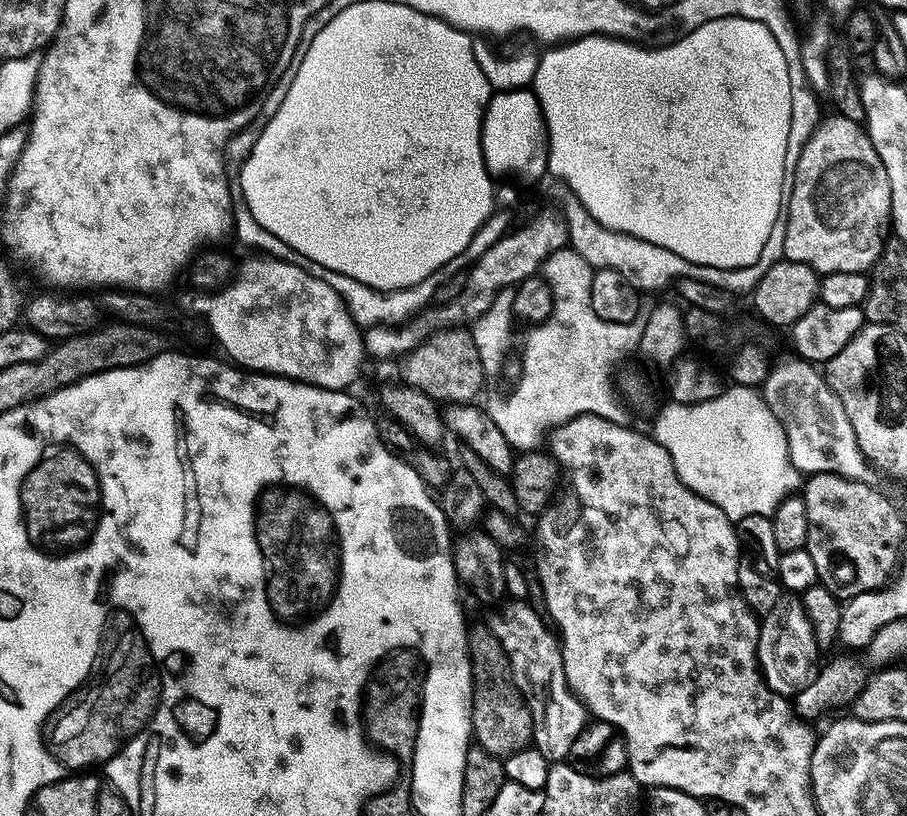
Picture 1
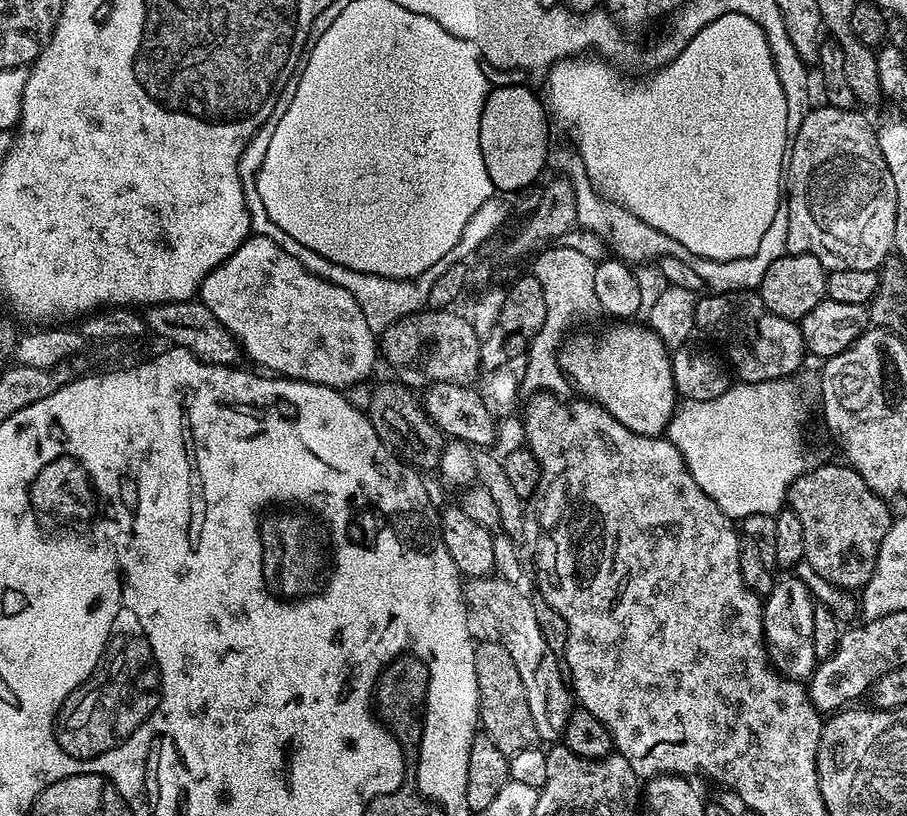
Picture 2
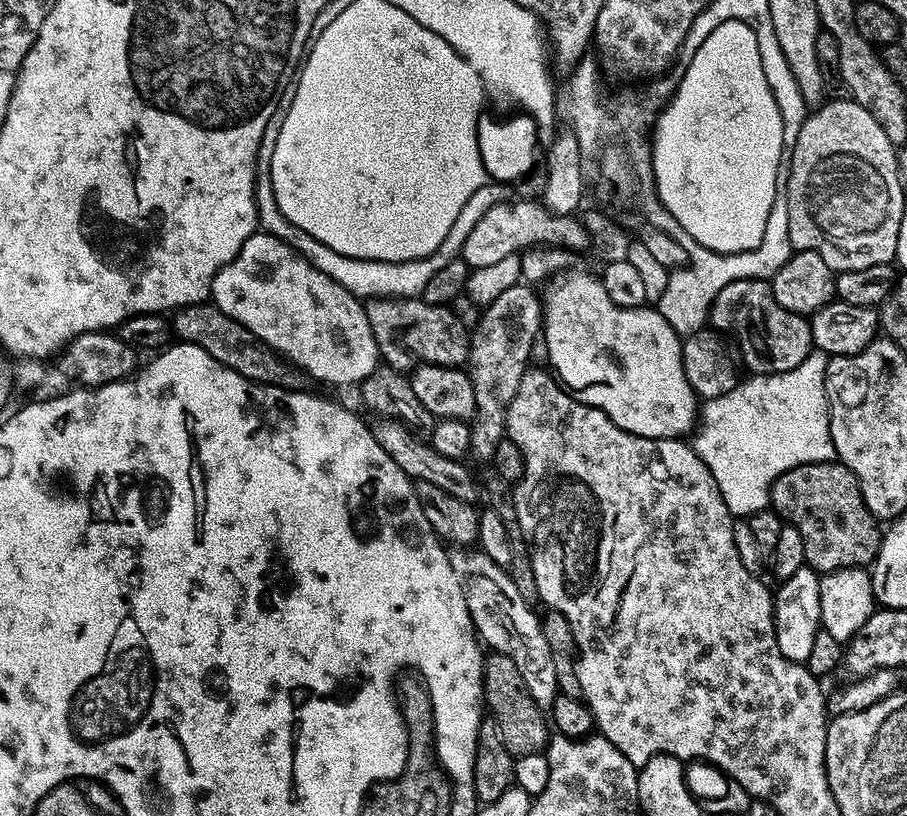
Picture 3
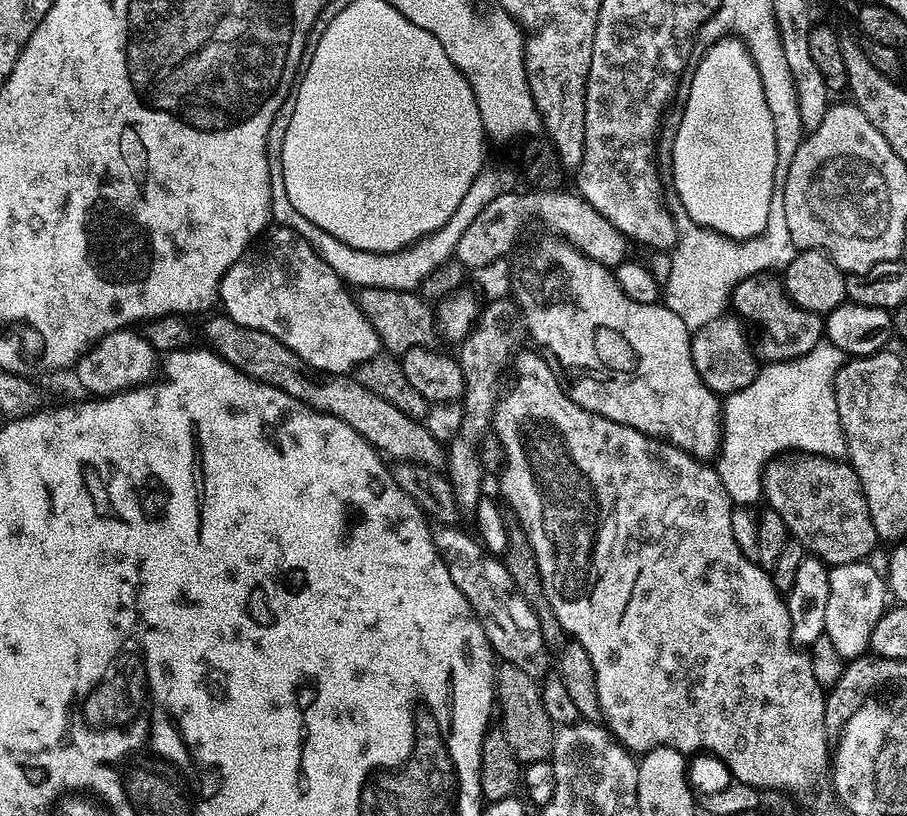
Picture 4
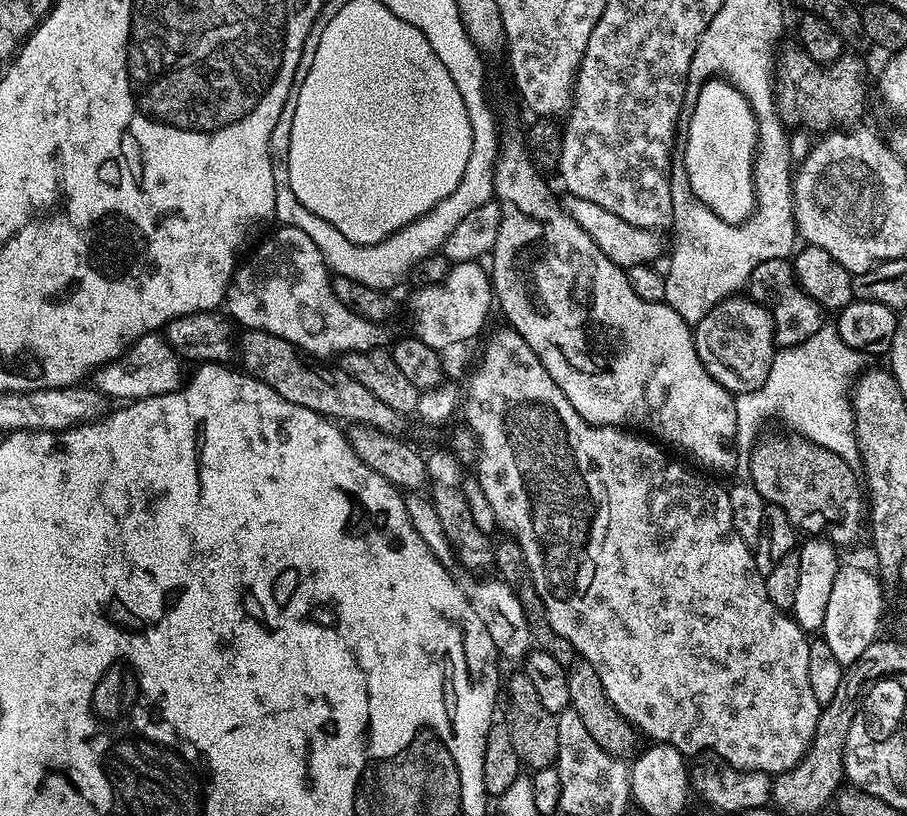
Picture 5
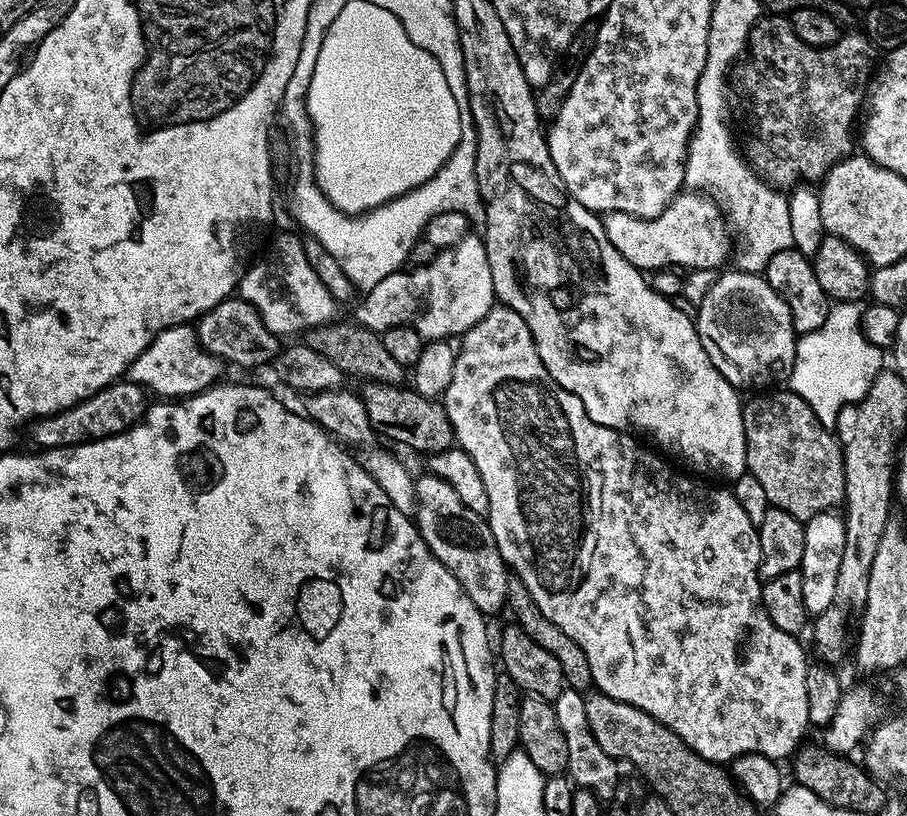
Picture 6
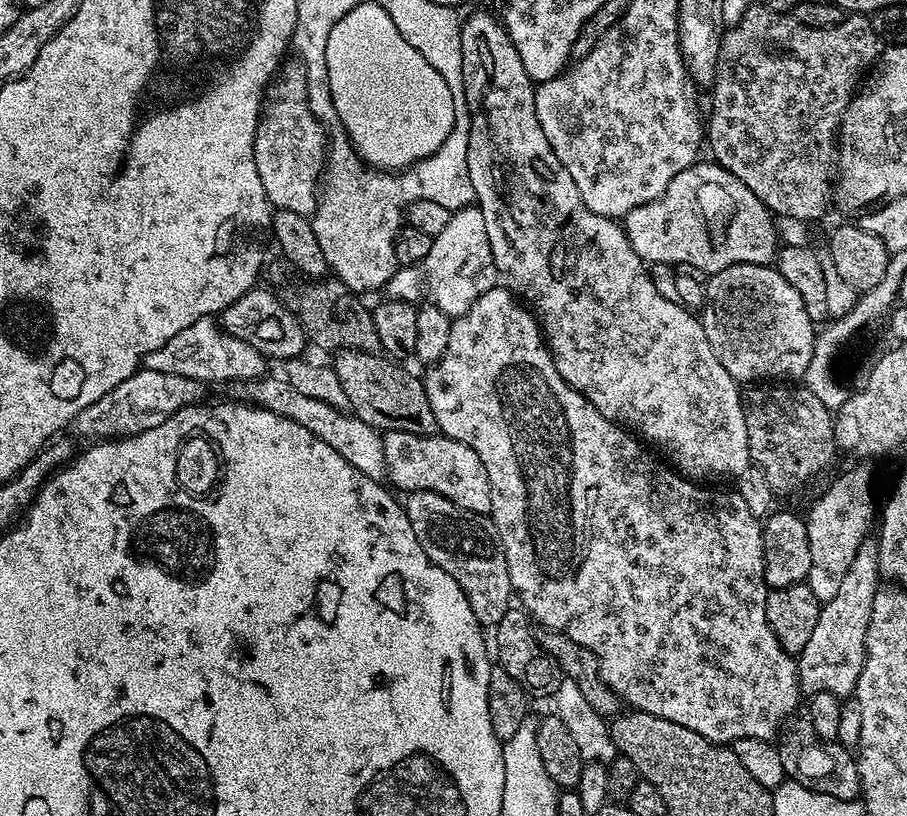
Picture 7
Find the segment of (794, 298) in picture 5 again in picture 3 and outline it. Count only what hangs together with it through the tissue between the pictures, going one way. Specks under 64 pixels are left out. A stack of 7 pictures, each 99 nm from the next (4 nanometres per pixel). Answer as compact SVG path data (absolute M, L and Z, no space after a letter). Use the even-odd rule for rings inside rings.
M739 280L730 282L730 286L723 286L718 298L714 298L712 303L710 324L721 334L728 334L731 328L740 332L736 340L740 343L739 355L742 357L743 367L745 364L749 368L747 371L757 376L794 370L794 366L802 363L814 350L809 317L778 306L768 280ZM755 324L761 324L764 332L748 332Z

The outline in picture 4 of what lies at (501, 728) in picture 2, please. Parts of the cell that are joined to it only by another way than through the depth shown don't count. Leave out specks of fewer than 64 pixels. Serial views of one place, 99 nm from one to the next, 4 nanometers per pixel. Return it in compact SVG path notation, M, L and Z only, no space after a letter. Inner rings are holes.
M505 663L497 667L495 703L498 705L498 716L504 719L502 727L506 742L510 742L510 750L514 750L521 765L542 762L552 754L557 725L552 723L550 714L546 714L546 706L542 706L540 690L537 677L526 674L526 670L518 670L518 666Z

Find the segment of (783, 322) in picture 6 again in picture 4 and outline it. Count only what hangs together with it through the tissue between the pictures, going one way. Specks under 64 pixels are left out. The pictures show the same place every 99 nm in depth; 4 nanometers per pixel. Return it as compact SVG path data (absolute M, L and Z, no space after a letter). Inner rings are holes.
M735 314L719 316L714 318L714 322L706 322L706 326L695 329L692 338L694 366L711 392L737 392L754 382L758 371L758 356L754 351L753 341L752 344L748 341L747 330L749 331L745 321Z

